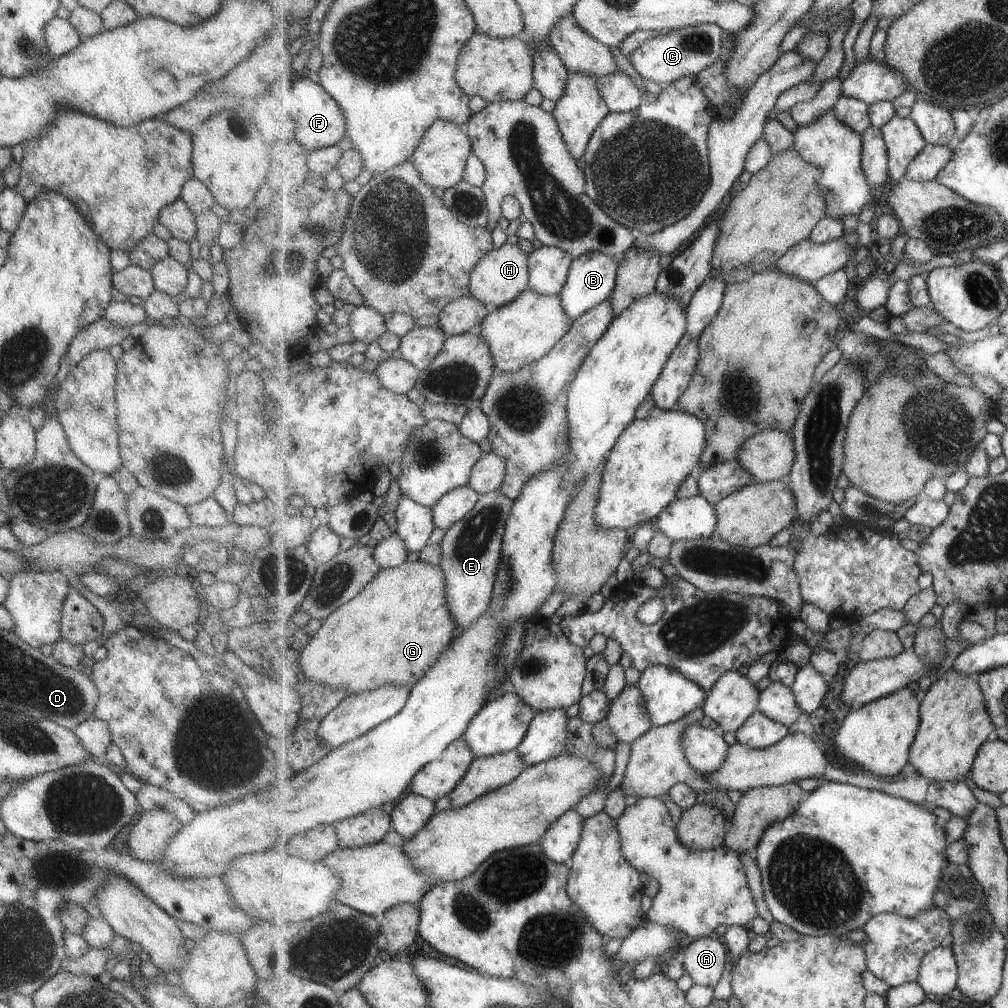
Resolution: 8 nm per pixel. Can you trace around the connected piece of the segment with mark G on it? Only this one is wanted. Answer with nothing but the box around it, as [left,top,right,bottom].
[302,560,458,696]

